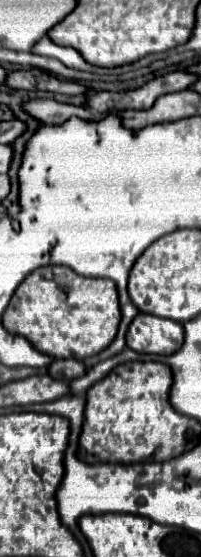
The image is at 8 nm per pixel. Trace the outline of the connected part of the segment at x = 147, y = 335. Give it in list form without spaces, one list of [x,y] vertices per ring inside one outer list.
[[[138,313],[128,329],[126,343],[138,353],[164,355],[168,351],[176,351],[170,347],[178,347],[184,343],[184,329],[178,321],[156,317],[150,313]]]

